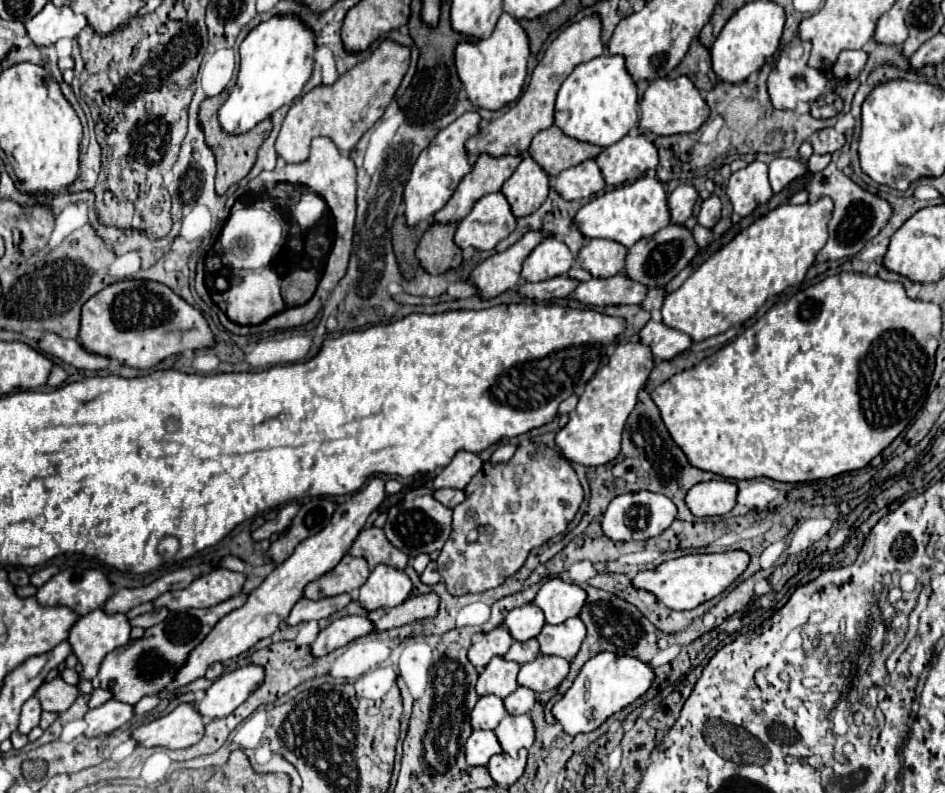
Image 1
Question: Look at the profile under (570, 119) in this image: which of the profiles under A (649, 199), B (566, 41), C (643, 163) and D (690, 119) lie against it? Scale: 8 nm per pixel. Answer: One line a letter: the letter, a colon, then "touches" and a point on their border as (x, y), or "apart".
A: apart
B: touches (565, 79)
C: touches (617, 141)
D: touches (638, 114)

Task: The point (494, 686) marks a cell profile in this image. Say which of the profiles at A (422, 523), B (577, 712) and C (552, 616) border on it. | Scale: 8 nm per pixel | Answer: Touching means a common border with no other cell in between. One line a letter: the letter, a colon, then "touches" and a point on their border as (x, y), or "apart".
A: apart
B: apart
C: apart

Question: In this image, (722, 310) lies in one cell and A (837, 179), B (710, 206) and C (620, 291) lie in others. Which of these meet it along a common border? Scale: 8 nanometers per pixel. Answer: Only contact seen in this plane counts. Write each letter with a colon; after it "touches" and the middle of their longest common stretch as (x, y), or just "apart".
A: touches (828, 223)
B: apart
C: apart

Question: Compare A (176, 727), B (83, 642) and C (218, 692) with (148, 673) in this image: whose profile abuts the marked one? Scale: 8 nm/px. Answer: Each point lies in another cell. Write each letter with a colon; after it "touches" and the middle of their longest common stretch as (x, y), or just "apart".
A: apart
B: touches (106, 655)
C: apart

